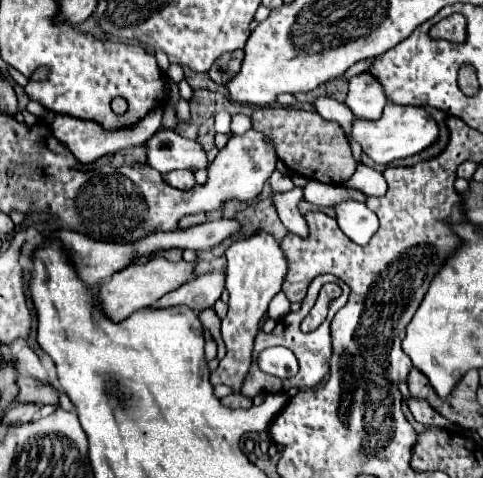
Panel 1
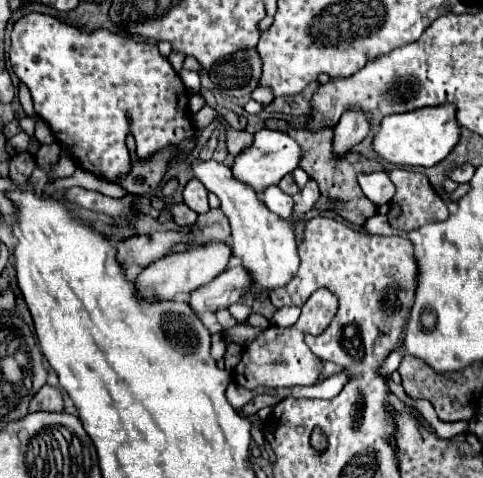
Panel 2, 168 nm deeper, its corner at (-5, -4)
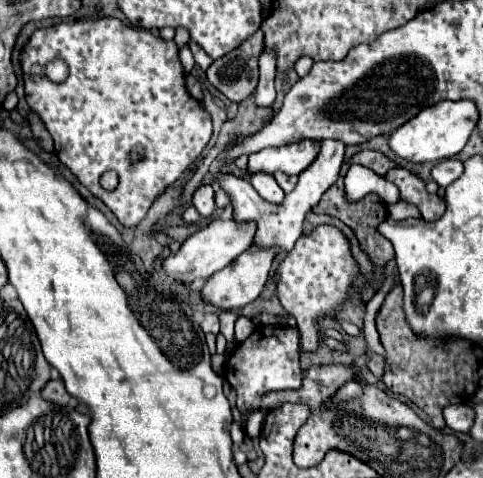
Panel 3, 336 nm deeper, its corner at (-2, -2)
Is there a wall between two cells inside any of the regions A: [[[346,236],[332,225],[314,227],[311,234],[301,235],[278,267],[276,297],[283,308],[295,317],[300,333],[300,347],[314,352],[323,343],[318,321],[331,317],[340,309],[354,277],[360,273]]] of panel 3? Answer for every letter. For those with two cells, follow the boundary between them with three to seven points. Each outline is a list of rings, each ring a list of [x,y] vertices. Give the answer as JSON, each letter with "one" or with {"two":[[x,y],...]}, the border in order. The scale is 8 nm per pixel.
{"A":"one"}

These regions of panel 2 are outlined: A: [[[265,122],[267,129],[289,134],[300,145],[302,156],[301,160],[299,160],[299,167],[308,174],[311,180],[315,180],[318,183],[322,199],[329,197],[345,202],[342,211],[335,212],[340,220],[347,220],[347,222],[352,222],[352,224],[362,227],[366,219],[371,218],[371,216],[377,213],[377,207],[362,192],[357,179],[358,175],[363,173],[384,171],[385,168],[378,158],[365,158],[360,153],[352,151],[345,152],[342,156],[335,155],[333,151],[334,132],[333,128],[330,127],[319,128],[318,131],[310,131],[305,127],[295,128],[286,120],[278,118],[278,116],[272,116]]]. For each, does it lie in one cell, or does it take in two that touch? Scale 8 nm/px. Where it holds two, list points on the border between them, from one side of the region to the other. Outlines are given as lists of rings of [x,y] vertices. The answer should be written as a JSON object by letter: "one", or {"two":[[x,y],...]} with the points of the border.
{"A":"one"}

